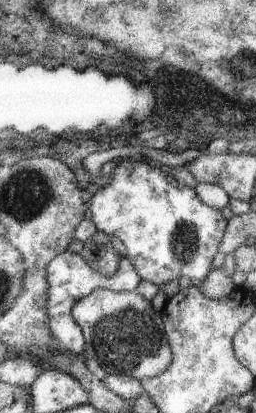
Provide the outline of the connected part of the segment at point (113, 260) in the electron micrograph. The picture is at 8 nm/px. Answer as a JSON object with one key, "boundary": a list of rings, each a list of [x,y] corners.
{"boundary":[[[98,231],[84,243],[80,254],[91,268],[103,276],[114,275],[120,269],[123,259],[118,255],[111,237]]]}

